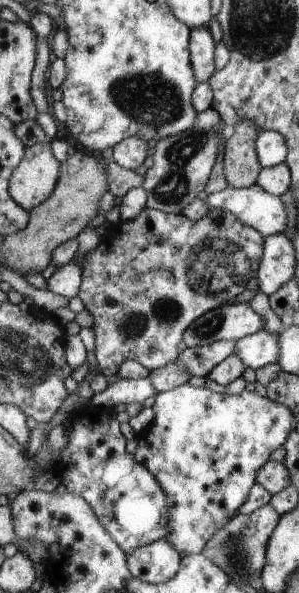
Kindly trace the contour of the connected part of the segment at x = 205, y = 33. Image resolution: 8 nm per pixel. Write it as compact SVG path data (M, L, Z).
M207 27L191 29L192 37L189 47L191 48L192 65L198 83L207 82L216 73L215 51L216 43Z

